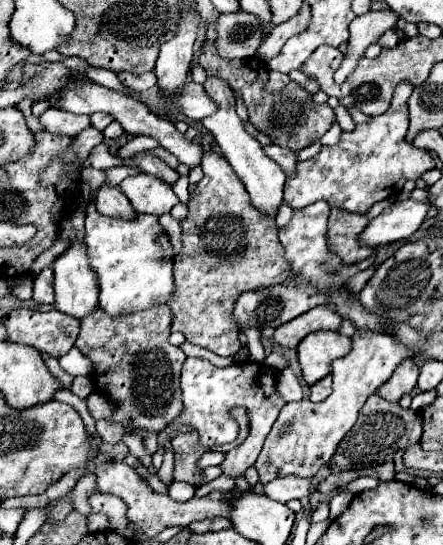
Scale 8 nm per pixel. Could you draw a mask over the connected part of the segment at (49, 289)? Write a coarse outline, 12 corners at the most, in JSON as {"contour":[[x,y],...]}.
{"contour":[[43,269],[33,283],[33,301],[55,303],[53,271]]}

